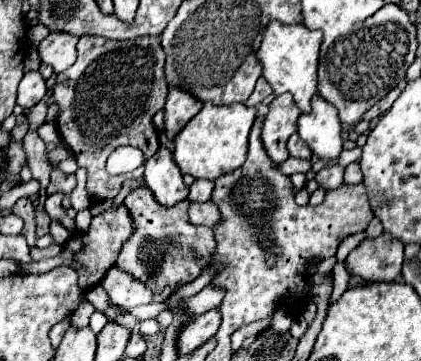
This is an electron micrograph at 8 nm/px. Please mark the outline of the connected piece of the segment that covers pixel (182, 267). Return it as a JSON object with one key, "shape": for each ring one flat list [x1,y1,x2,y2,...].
{"shape":[[148,186,132,190,124,206,130,210,134,218,136,232,122,246,122,252,116,260,116,266,130,272,134,278,146,282,156,292,164,290,164,286,188,284,200,276,200,272,208,266,208,258,216,248,216,240,210,228,194,226,188,220,188,202,178,202,172,208,156,202,154,194,148,192]]}

